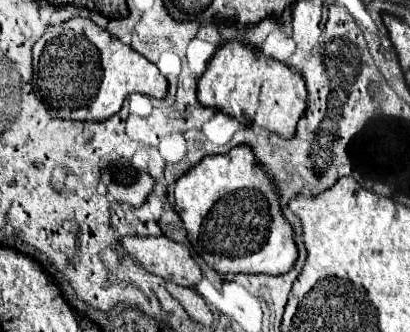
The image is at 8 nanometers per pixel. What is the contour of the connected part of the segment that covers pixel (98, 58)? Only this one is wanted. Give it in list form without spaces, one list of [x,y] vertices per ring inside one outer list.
[[[71,18],[59,26],[51,26],[33,46],[33,90],[37,98],[47,106],[51,116],[61,120],[79,122],[103,122],[117,114],[131,92],[141,92],[151,98],[165,98],[167,80],[157,66],[137,54],[131,46],[113,38],[107,30],[99,28],[87,18]]]

